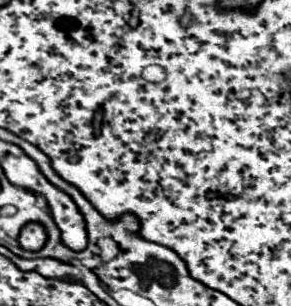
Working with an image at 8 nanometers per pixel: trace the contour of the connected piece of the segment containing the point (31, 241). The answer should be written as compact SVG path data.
M30 222L30 224L26 224L26 226L22 228L22 232L20 232L20 236L18 236L18 242L20 242L20 246L22 246L24 250L38 252L38 250L44 246L44 242L46 242L46 232L44 232L44 228L42 228L40 224Z

